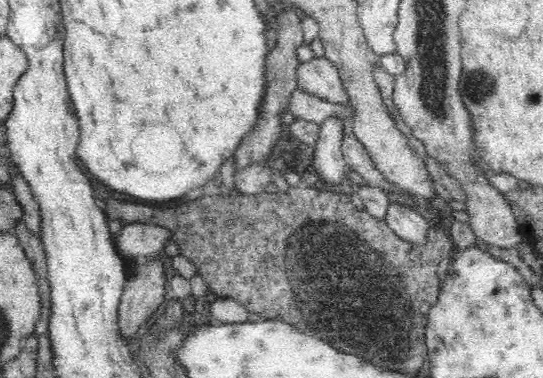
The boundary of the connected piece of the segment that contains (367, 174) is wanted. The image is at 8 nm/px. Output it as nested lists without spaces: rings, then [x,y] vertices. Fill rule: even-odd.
[[[347,126],[342,130],[341,147],[348,168],[358,172],[366,182],[380,186],[382,190],[386,190],[386,192],[392,194],[392,189],[386,183],[386,179],[376,171],[376,167],[374,167],[374,163],[372,163],[366,147],[354,134],[349,133]]]

